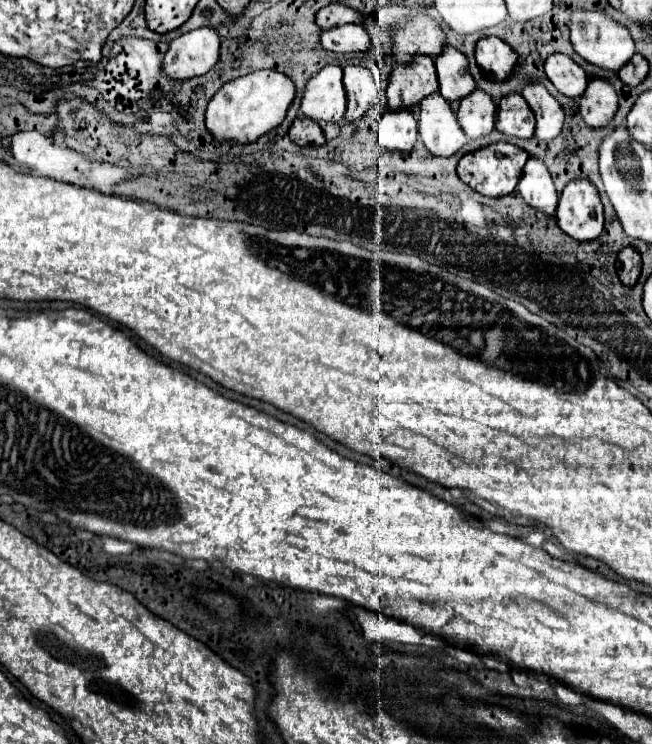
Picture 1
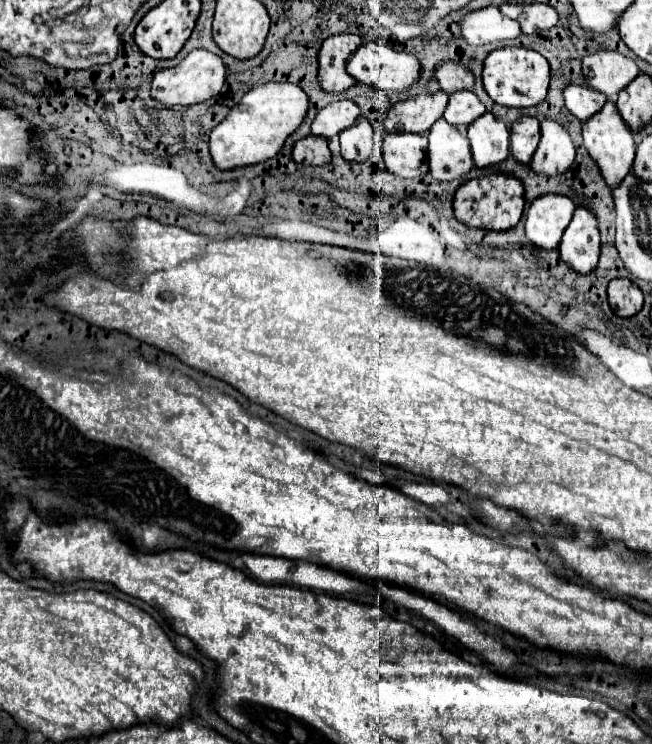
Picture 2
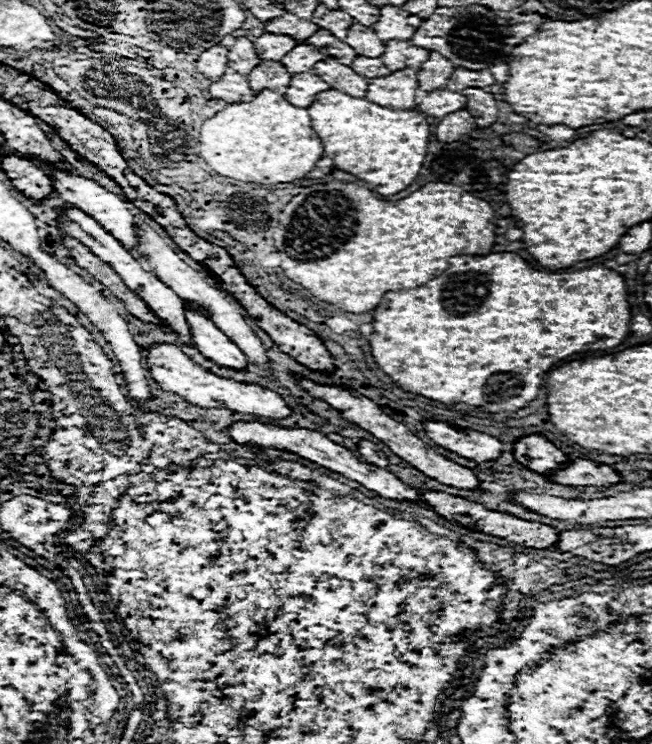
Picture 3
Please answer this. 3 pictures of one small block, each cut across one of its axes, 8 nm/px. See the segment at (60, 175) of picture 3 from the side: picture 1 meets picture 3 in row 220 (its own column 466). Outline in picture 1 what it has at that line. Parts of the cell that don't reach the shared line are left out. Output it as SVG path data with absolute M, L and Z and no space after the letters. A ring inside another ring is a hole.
M476 90L476 94L460 100L458 122L470 138L490 134L496 124L496 104L486 92Z

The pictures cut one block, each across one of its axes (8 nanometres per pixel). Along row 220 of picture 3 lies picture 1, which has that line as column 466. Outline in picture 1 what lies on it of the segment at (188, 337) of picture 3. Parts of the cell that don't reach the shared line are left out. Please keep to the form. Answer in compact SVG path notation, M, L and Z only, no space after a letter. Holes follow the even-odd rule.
M448 46L442 58L436 58L436 70L440 78L440 94L450 104L460 102L476 90L476 82L468 72L468 60L464 54L458 54L454 46Z

